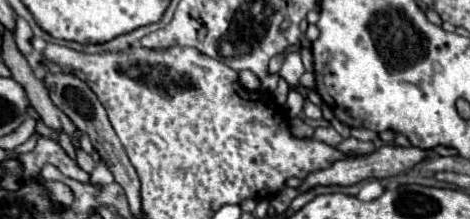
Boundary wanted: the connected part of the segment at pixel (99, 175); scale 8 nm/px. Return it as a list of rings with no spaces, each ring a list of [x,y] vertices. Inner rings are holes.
[[[100,160],[96,164],[96,168],[94,168],[94,172],[90,176],[92,176],[92,180],[90,180],[92,184],[110,184],[112,182],[112,174],[110,174],[110,170],[108,170],[104,160]]]

